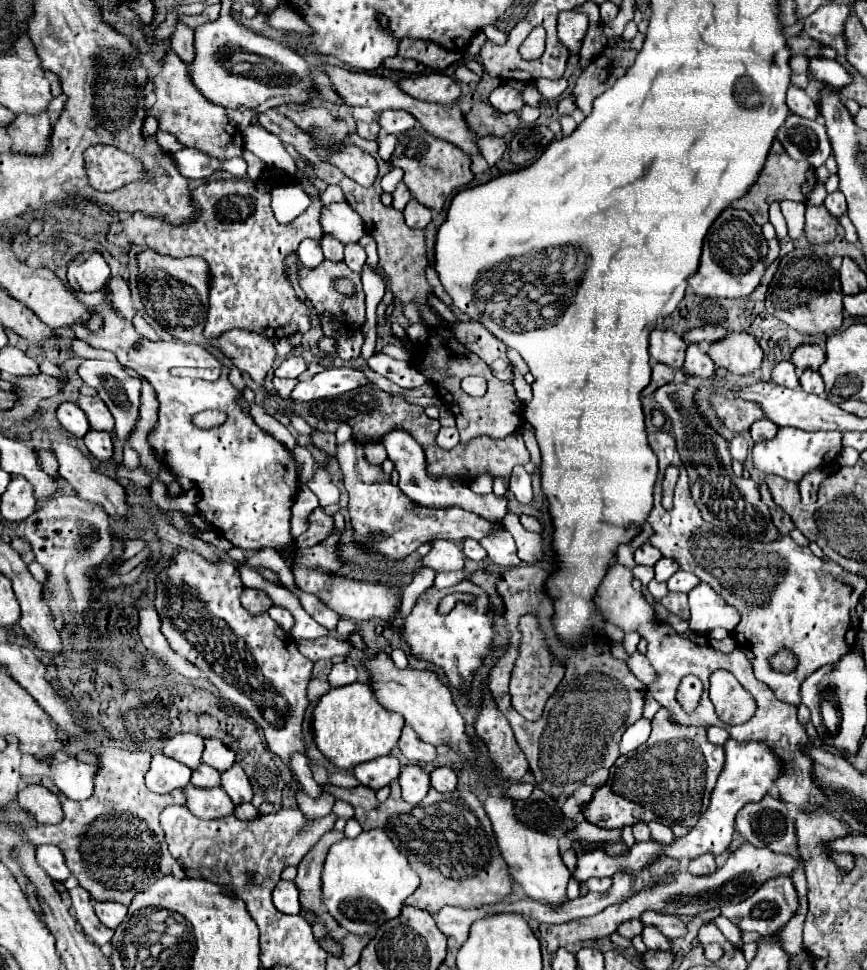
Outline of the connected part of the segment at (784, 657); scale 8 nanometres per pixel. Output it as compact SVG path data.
M782 650L782 652L772 660L772 666L774 666L776 670L784 670L784 672L788 672L788 670L794 670L796 660L792 658L792 654L788 654L788 650Z

